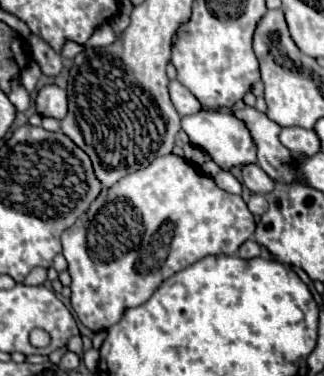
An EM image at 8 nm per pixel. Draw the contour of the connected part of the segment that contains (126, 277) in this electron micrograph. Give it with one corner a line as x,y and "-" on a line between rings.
175,154
155,158
147,168
127,174
111,188
103,188
89,210
69,230
65,230
65,234
61,234
63,256
69,262
69,274
73,278
73,310
91,332
107,330
121,320
125,310
145,304
175,272
191,266
207,254
237,254
239,246
253,238
253,230
253,214
241,196
221,190
211,176
203,174
185,158

